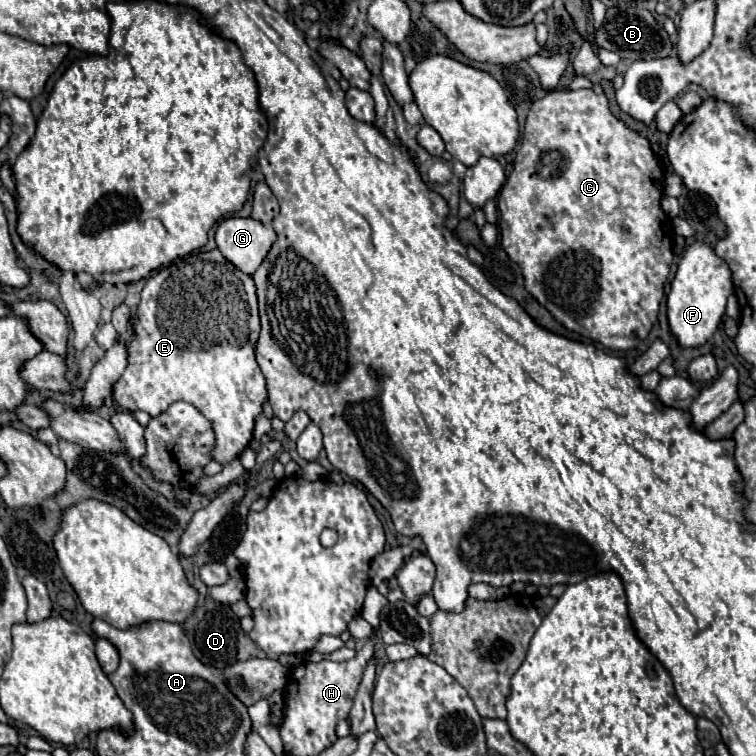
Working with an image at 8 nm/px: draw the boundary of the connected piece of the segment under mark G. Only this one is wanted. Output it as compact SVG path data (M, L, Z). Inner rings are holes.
M226 218L216 228L216 244L220 252L246 274L256 272L274 240L274 228L254 218Z

